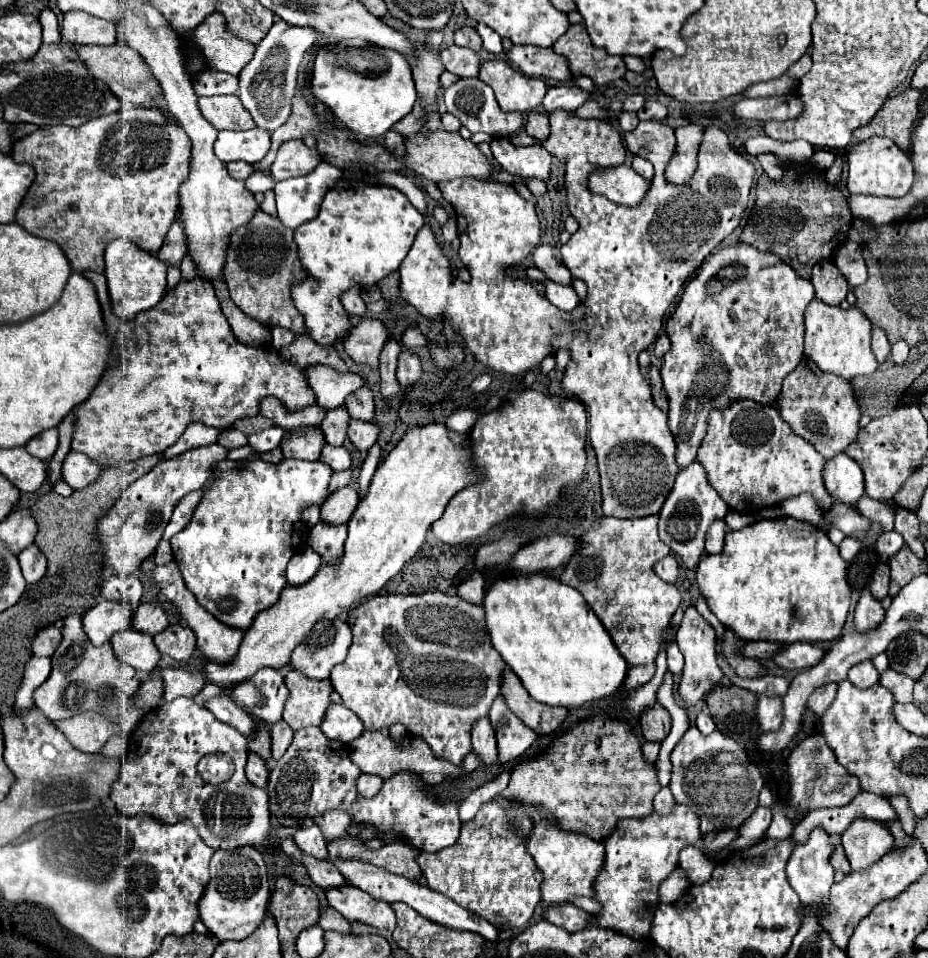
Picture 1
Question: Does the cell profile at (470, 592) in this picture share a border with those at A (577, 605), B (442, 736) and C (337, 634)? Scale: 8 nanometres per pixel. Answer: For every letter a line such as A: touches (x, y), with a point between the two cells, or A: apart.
A: touches (484, 595)
B: touches (465, 600)
C: apart

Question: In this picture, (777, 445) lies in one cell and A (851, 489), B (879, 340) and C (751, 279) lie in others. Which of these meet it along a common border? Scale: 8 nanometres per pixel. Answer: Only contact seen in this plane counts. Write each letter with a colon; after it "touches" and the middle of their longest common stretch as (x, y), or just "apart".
A: touches (823, 483)
B: apart
C: touches (721, 410)

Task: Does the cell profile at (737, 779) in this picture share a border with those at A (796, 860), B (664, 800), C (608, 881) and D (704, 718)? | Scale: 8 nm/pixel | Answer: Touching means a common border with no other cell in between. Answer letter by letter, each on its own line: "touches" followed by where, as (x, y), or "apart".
A: apart
B: touches (672, 795)
C: touches (696, 816)
D: touches (701, 732)

